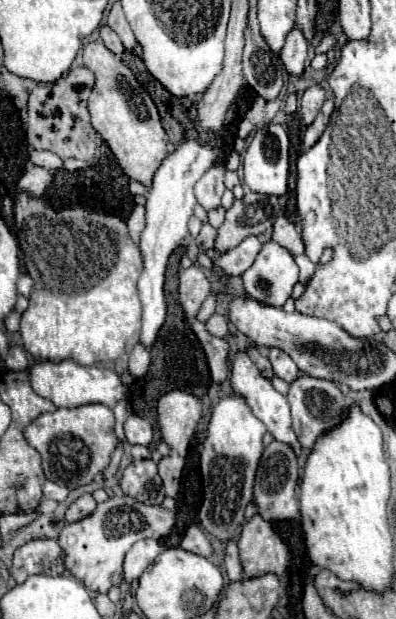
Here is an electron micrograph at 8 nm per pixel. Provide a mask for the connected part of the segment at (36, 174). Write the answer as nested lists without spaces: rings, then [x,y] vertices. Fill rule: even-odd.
[[[34,167],[20,177],[18,189],[20,189],[20,193],[26,193],[30,197],[38,197],[46,191],[48,183],[52,183],[52,173],[42,167]]]

